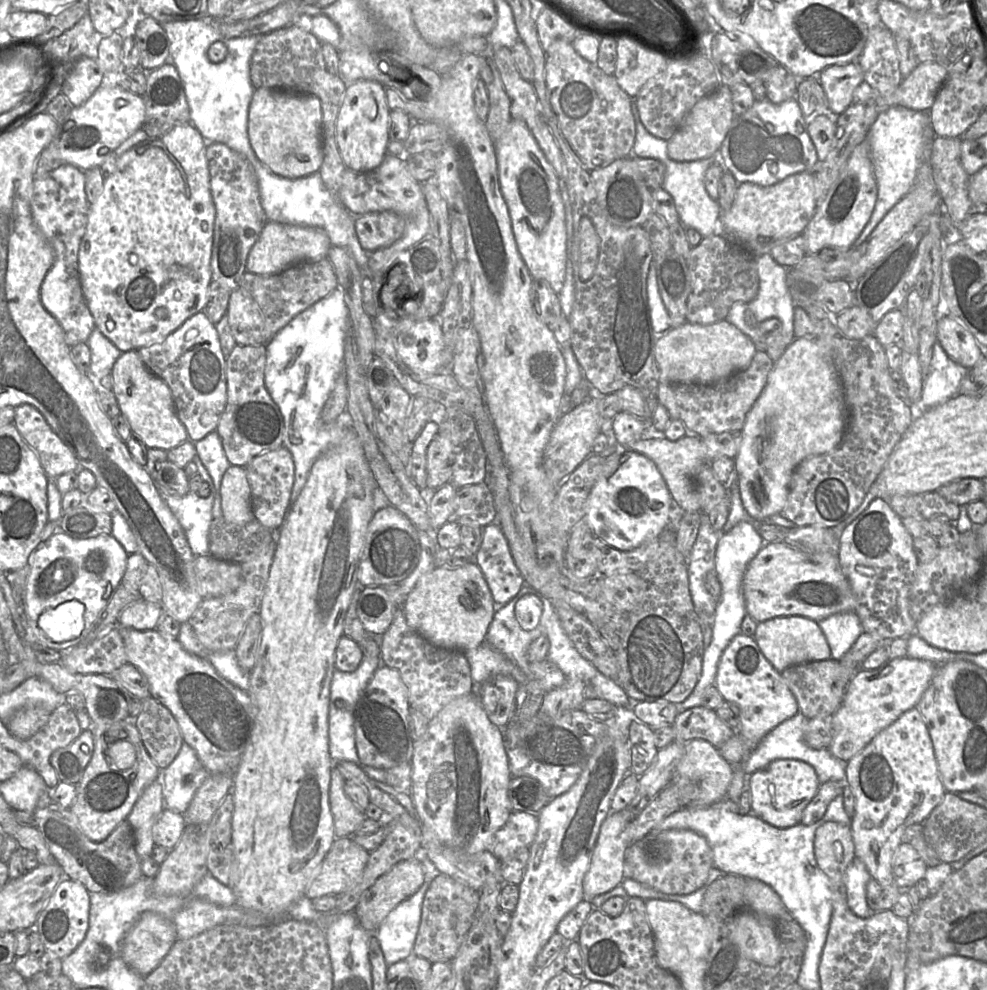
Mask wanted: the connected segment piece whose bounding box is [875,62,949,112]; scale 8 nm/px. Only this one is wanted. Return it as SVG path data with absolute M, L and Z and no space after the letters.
M920 62L892 94L880 96L876 93L875 103L880 110L902 106L928 112L948 78L948 67L936 62Z

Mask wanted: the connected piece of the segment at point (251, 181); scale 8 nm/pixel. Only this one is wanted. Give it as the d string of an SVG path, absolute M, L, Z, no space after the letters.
M208 142L206 157L211 195L215 206L212 278L229 291L233 291L240 288L241 278L247 271L246 263L250 250L268 219L261 205L256 174L245 156L223 143Z

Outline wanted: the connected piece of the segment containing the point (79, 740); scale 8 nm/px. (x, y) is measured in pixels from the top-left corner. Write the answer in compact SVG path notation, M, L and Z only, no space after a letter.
M88 729L81 731L66 747L55 750L50 756L50 763L60 781L76 785L92 757L93 749L93 735Z

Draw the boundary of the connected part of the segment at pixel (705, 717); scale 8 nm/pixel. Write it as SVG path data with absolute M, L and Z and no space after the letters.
M702 705L678 713L672 728L674 742L685 744L694 739L701 739L716 749L736 733L719 719L715 710Z

